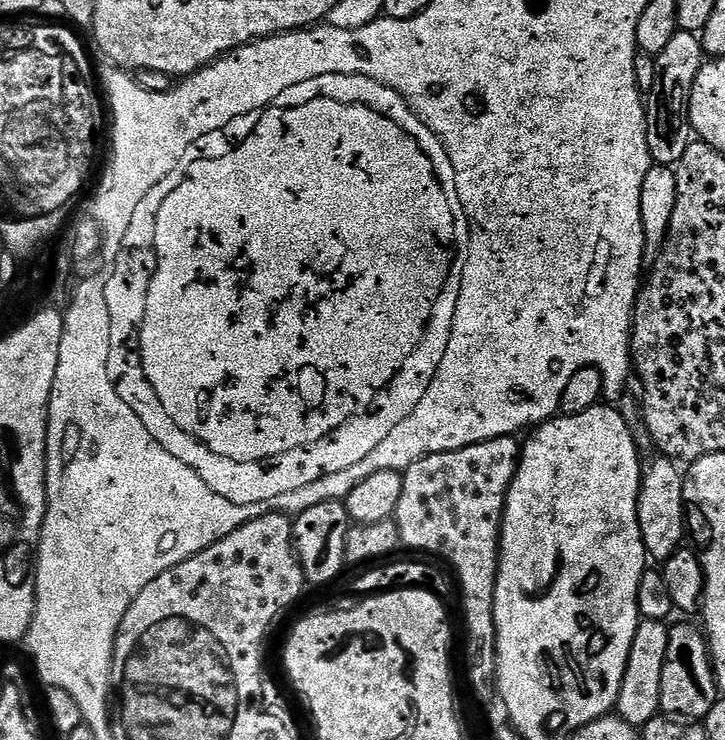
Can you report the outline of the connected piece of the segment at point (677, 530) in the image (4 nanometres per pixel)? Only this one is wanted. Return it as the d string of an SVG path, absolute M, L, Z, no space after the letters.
M659 458L652 465L645 467L640 481L640 497L638 498L638 522L642 530L642 542L644 551L657 562L663 562L671 558L675 552L685 543L684 540L684 482L686 479L683 471L679 472L677 465L671 459Z

